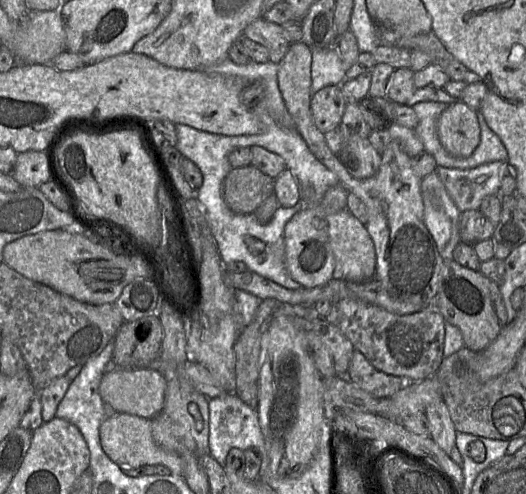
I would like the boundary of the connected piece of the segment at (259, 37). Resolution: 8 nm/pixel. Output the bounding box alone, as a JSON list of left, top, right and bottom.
[243,18,291,63]

